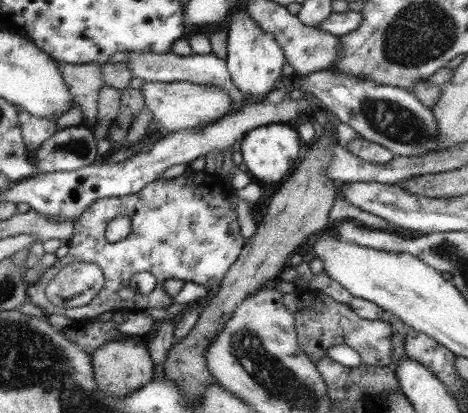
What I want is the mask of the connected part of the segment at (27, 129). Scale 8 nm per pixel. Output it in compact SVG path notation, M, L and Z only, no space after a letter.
M17 108L19 110L19 126L23 132L23 142L27 146L27 154L33 154L47 138L51 138L57 130L55 120L47 120L47 118L37 118L33 114L29 114L25 108Z

